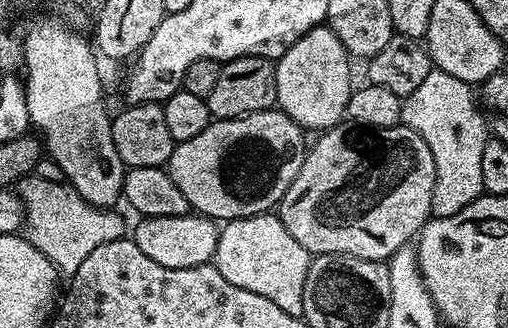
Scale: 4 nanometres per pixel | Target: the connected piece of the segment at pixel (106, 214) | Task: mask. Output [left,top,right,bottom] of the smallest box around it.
[18,174,125,277]

